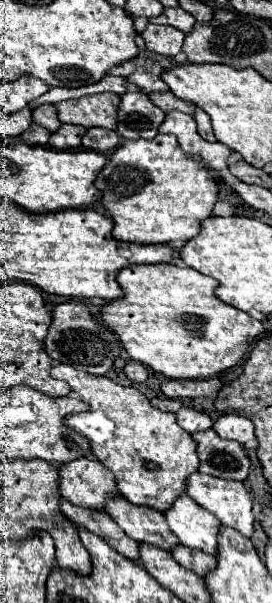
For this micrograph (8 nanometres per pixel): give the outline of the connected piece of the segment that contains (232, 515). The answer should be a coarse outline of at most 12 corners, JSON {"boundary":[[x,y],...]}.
{"boundary":[[191,473],[185,493],[223,525],[253,535],[241,481]]}

